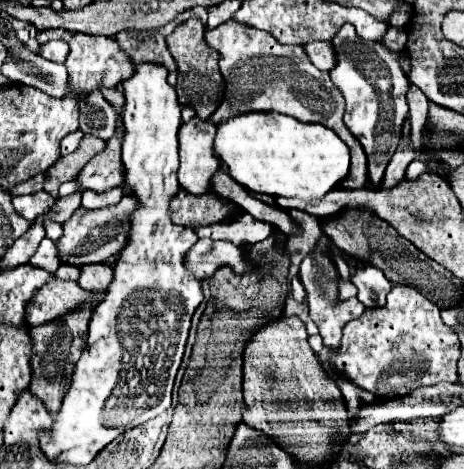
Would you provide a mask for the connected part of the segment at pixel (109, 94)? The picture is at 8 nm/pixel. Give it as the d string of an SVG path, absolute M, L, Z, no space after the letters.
M103 88L103 96L105 96L105 100L109 104L113 104L117 110L121 110L121 106L123 106L123 94L121 94L121 90L117 90L117 88L107 90L107 88Z

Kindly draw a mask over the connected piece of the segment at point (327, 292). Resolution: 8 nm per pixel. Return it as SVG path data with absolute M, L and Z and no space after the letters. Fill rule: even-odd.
M323 234L315 240L313 250L305 256L305 260L301 262L301 270L299 270L299 278L307 290L307 304L309 304L309 316L311 320L319 326L319 334L323 336L325 346L335 348L341 340L341 328L345 322L357 318L363 314L365 306L357 300L357 298L349 298L349 300L337 300L337 266L329 254L329 238L325 238Z

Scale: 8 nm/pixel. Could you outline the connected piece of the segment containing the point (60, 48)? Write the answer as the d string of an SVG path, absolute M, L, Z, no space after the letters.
M47 42L47 44L43 44L41 48L39 48L39 56L45 56L47 60L51 60L51 62L59 62L59 64L63 64L65 62L65 58L67 58L67 50L69 50L69 46L65 44L65 42Z

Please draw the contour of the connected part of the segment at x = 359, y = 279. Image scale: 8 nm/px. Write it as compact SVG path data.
M363 266L351 276L351 282L361 292L359 296L385 296L385 294L375 294L375 290L387 290L389 288L389 282L381 282L381 278L383 278L383 272L379 268Z

